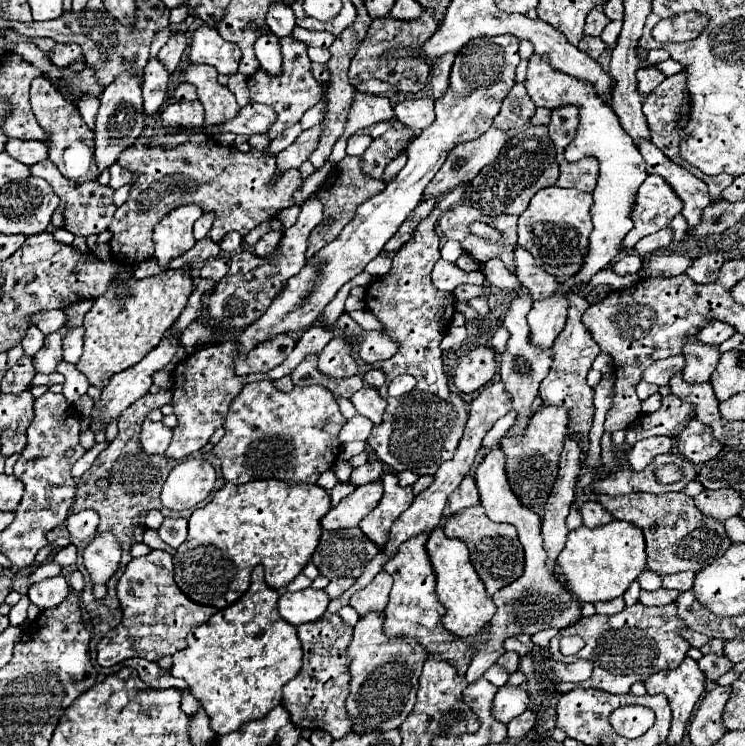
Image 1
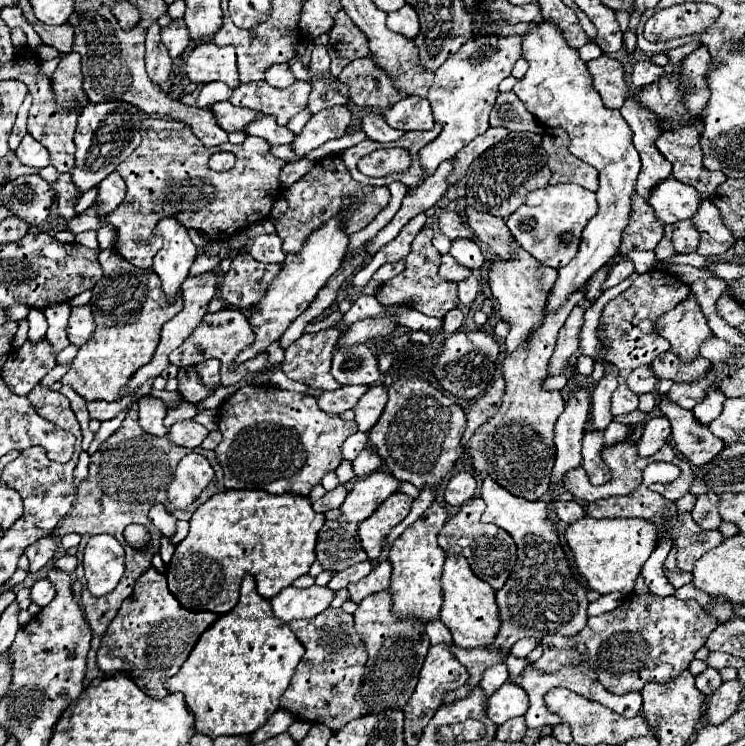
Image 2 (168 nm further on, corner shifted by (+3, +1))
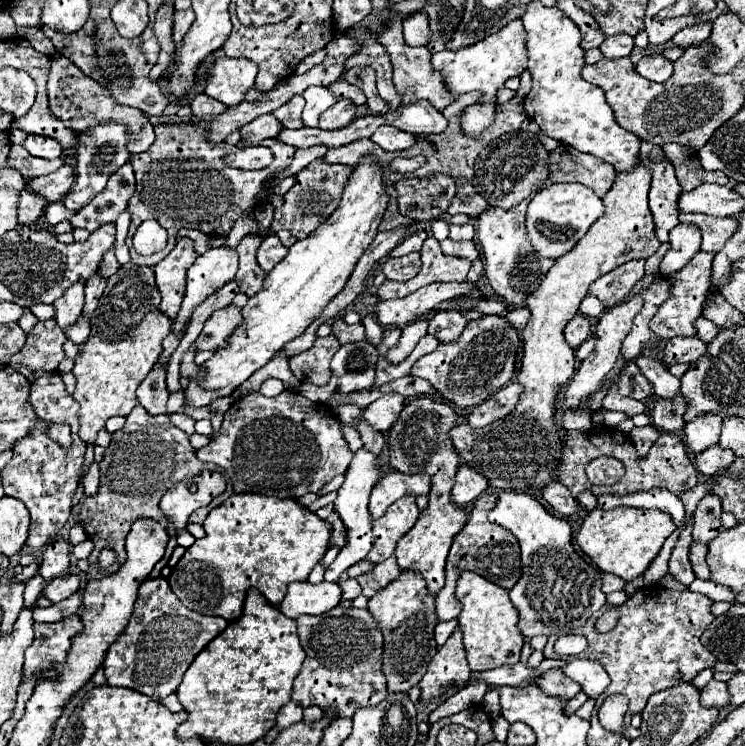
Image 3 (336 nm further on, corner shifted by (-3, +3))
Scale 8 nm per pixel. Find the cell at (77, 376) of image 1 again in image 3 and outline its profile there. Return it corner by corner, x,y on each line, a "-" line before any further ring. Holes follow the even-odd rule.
84,316
80,318
80,322
76,322
76,326
72,330
66,330
68,340
72,340
76,346
80,346
88,338
88,334
90,334
90,326
88,326
88,322
84,322

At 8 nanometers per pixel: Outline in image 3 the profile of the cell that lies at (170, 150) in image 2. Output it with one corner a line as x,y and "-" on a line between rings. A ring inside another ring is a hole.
190,122
158,124
154,126
154,132
156,132
154,144
146,152
134,154
130,158
134,174
136,174
136,194
128,202
132,224
130,224
130,232
126,238
126,246
130,248
132,262
140,266
156,266
174,248
174,240
180,228
196,228
208,236
226,236
232,230
234,222
244,212
256,210
258,194
264,190
266,182
270,182
278,172
286,170
294,158
292,146
276,138
268,138
262,142
262,146
272,148
274,162
262,170
242,170
240,172
236,168
222,166
220,158
248,144
232,146
232,144
222,142
222,144
212,146
206,142
204,130
192,126
-
148,218
154,218
162,228
166,228
170,240
168,240
166,250
152,254
152,256
142,256
132,246
132,234

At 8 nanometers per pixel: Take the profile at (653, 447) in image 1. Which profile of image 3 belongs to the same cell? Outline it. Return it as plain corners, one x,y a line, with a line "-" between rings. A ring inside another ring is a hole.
682,396
680,402
660,402
660,398
656,398
652,406
652,424
660,432
680,432
686,424
684,412
686,412
686,402

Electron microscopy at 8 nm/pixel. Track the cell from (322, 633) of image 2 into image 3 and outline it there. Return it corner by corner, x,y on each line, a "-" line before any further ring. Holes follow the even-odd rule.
332,608
322,616
300,616
298,636
306,652
300,674
294,680
292,700
300,706
320,706
340,718
352,718
358,708
378,706
386,698
386,678
380,670
382,634
368,610

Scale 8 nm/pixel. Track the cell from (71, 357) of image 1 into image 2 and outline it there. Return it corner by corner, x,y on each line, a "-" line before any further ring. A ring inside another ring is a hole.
90,304
86,306
76,306
72,308
70,314
70,322
68,322
68,340
76,346
82,346
84,342
90,340
92,332
94,332
96,324
92,320
92,312
90,312

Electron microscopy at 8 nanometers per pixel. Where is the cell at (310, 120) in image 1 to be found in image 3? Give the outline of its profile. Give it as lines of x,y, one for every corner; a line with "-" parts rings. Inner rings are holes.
336,80
336,84
332,82
332,84
328,86
328,90
336,96
336,100
348,98
348,100
352,100
356,106
360,106
360,104
364,104
364,102
366,102
364,94
362,94
356,86
350,86
346,80

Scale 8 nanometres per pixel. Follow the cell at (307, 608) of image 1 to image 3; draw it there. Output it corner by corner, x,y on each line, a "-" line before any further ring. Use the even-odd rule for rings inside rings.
294,582
288,586
288,592
278,606
282,614
288,618
298,618
302,614
324,614
332,610
342,598
342,590
338,584
320,582

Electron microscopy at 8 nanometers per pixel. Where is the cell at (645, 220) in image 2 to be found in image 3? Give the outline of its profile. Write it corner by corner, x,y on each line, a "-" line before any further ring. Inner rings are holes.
636,166
632,174
618,174
614,186
602,198
606,206
604,216
590,226
588,234
584,234
584,238
576,244
576,250
570,250
564,258
556,260
538,290
530,294
530,320
522,332
524,356
516,376
516,380
524,386
524,392
520,394
516,410
510,412
508,418
484,428
472,428
468,424
452,428
452,442
460,458
468,466
480,468
480,474
494,488
540,496
542,488
552,482
558,466
556,460
560,460
564,452
562,426
558,428
556,418
558,392
576,372
574,350
564,340
562,330
578,312
578,306
588,294
592,282
632,258
650,258
658,250
660,242
656,240
654,220
648,208
650,180
650,170
644,166

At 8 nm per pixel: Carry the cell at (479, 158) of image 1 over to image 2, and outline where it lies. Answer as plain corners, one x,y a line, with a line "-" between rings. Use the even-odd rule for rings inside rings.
450,160
442,162
438,166
438,170
434,172
434,176
430,176
430,180
424,180
424,184
420,184
418,188
412,188
406,194
402,208
396,212
396,216
390,220
390,224
386,228
382,228
376,234
376,238
370,240
370,244
374,244
374,248
370,248
370,256
374,256
384,244
394,240
400,234
402,226
406,226
414,216
430,210
444,196
444,192
448,190
448,184
444,178
450,174
450,170
452,170

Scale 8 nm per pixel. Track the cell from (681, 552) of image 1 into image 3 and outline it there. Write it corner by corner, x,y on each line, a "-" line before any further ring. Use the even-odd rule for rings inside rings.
692,542
690,544
690,564
694,568
694,574
696,578
702,578
702,580
708,580
710,578
710,570
706,566
706,550
708,550
708,544
706,542

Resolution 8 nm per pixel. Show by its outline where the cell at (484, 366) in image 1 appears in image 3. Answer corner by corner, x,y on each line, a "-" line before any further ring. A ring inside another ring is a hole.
482,316
480,320
468,322
464,328
462,336
456,342
450,344
440,344
434,352
426,354
412,366
412,376
428,380
446,400
454,402
460,408
466,406
478,406
486,398
490,398
498,388
502,388
514,374
514,360
516,360
516,350
518,350
520,338
518,332
502,318
502,316

